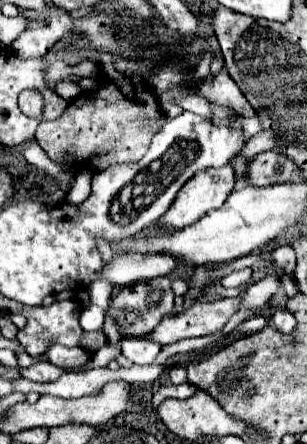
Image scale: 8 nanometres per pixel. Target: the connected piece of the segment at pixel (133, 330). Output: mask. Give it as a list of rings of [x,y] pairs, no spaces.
[[[162,276],[162,278],[152,278],[146,282],[136,282],[130,286],[120,288],[116,294],[112,294],[110,306],[106,310],[106,314],[114,320],[114,324],[118,326],[120,336],[142,336],[154,330],[154,326],[168,314],[174,312],[174,292],[170,288],[170,276]]]

